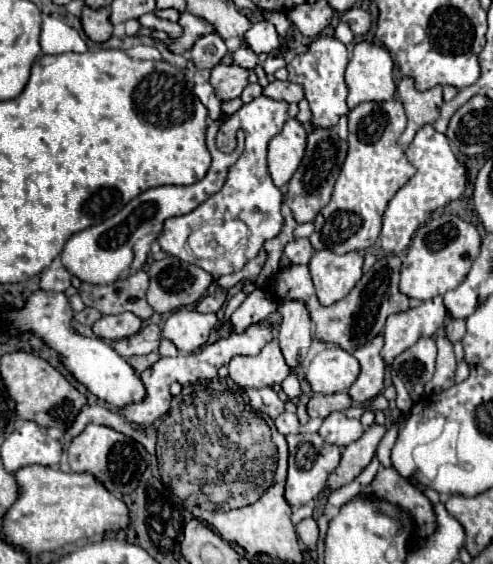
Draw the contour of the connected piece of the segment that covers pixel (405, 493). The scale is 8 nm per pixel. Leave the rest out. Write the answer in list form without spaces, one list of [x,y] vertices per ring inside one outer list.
[[[382,467],[374,481],[364,487],[362,491],[364,495],[376,495],[380,499],[386,499],[390,503],[400,505],[402,509],[410,511],[410,515],[416,521],[418,527],[418,537],[426,537],[432,535],[436,529],[436,517],[434,517],[434,509],[432,503],[428,501],[428,497],[418,491],[408,479],[404,479],[394,467]]]

